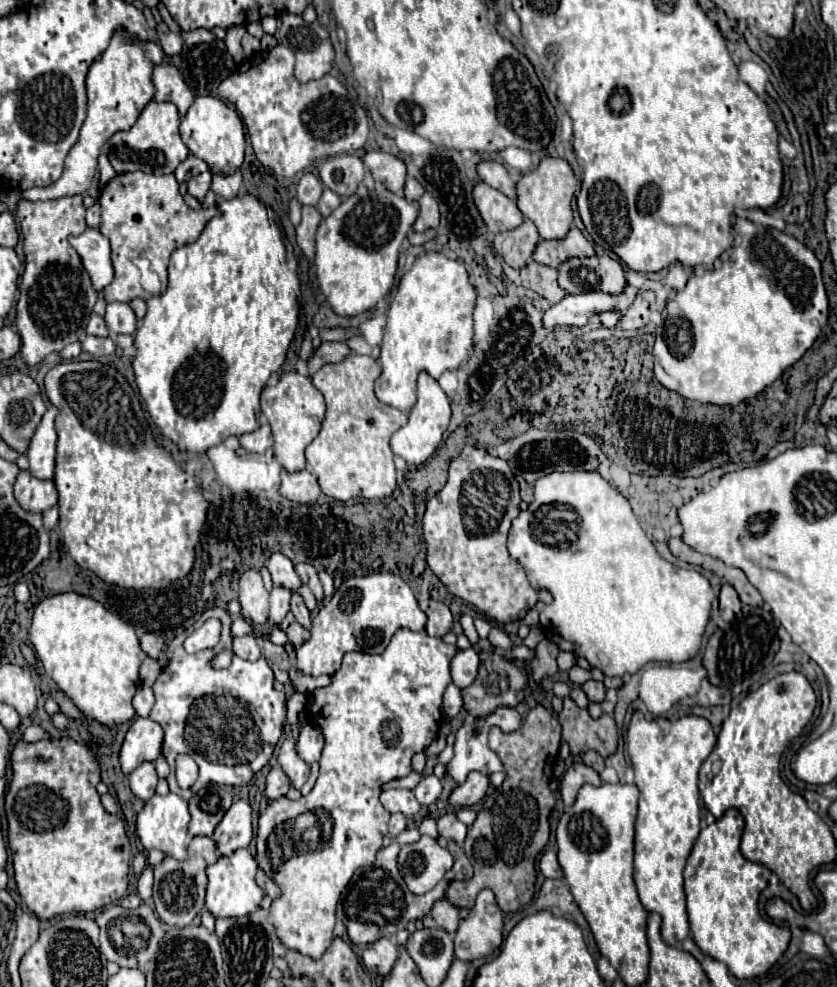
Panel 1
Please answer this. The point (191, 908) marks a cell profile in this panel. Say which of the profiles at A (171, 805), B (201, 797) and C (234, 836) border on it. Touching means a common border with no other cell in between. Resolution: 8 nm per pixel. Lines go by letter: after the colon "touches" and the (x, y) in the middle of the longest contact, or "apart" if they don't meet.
A: touches (186, 854)
B: touches (201, 835)
C: touches (216, 846)

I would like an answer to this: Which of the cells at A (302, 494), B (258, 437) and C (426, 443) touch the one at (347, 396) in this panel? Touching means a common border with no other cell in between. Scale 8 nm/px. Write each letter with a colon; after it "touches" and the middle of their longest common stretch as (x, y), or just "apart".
A: touches (316, 477)
B: apart
C: touches (393, 433)

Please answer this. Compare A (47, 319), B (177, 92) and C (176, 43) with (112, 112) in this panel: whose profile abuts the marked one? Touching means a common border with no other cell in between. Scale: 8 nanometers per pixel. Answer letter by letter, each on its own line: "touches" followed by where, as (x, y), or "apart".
A: touches (52, 198)
B: touches (152, 78)
C: touches (161, 47)

